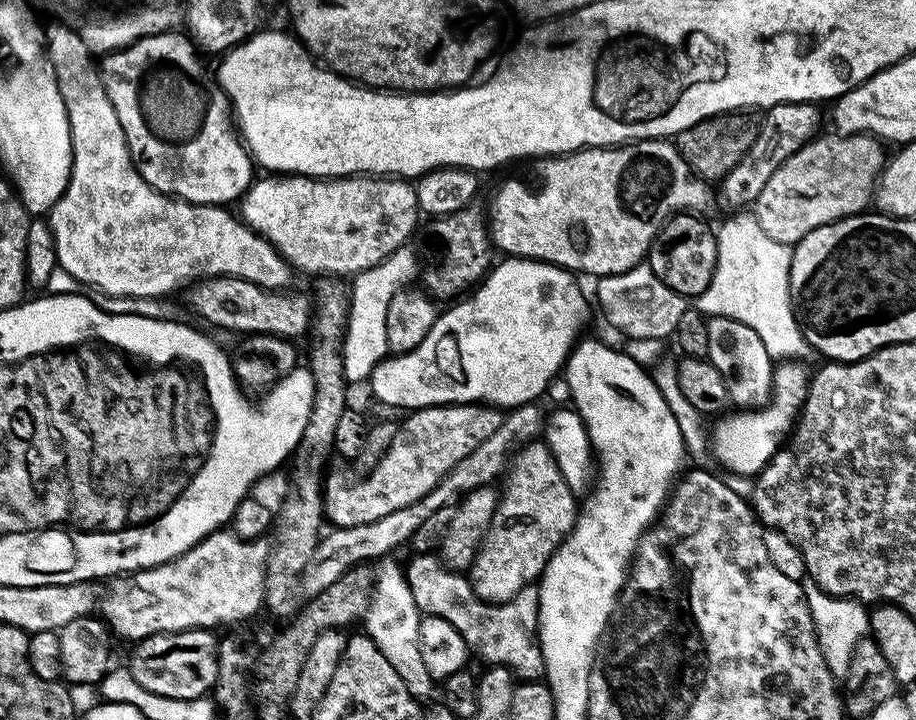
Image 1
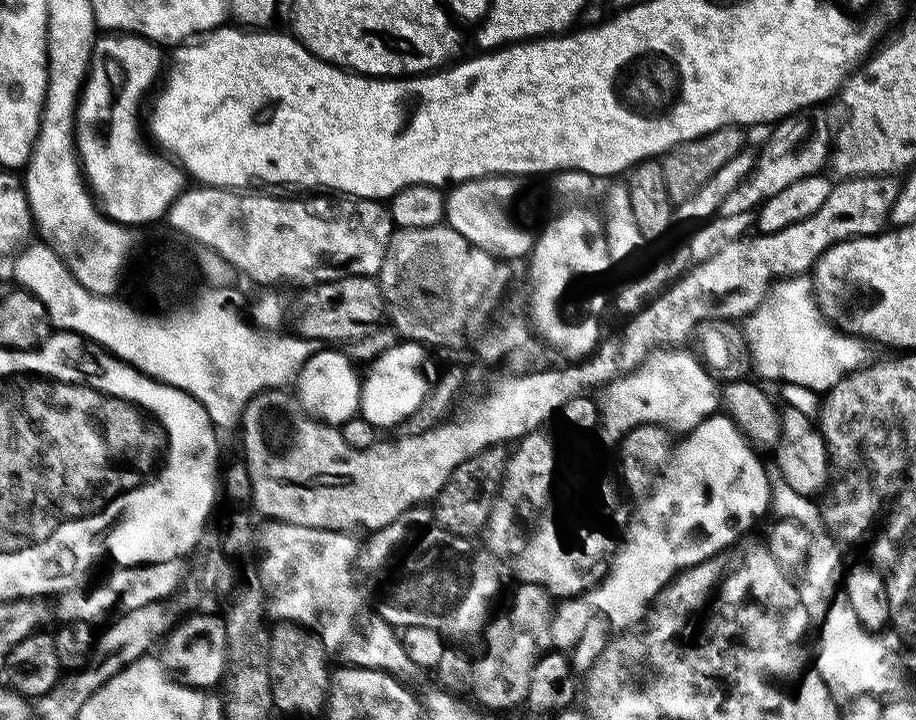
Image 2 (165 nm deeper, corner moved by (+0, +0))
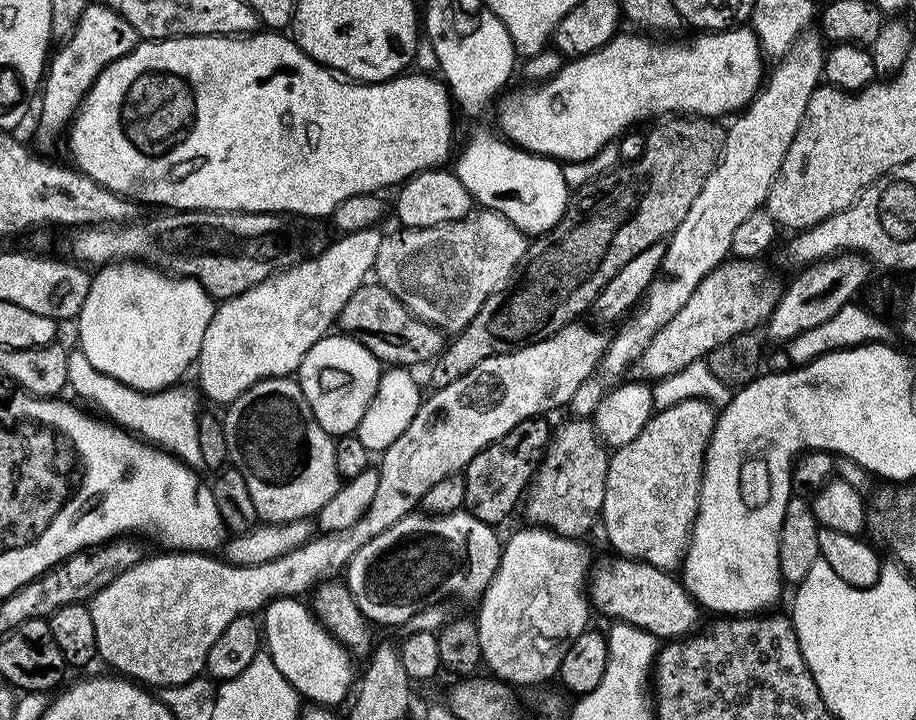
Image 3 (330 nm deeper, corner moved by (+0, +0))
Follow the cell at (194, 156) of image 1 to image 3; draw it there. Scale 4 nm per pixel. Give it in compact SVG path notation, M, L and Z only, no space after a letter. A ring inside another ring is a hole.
M102 2L88 3L86 10L82 10L74 30L61 43L64 45L57 52L55 49L51 53L50 63L42 81L42 95L38 100L40 125L36 128L37 142L48 144L60 131L61 135L71 125L73 116L83 104L98 74L106 70L106 66L110 66L115 60L134 50L137 43L138 37L134 26L130 26L126 18L122 18Z

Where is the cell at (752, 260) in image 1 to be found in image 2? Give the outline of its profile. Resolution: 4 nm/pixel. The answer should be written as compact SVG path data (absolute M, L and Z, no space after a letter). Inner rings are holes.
M807 275L775 281L762 303L743 321L742 327L754 372L768 380L785 380L788 384L809 388L817 394L827 392L843 376L857 372L873 359L873 349L865 341L841 332L825 320Z

